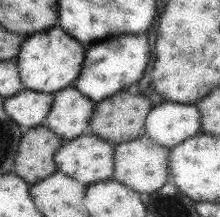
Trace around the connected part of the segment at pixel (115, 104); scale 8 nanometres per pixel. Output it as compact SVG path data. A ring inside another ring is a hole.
M120 90L93 105L87 131L113 146L144 135L143 125L151 105L144 97L134 97Z

